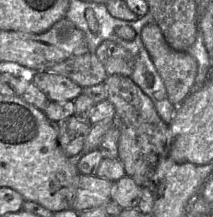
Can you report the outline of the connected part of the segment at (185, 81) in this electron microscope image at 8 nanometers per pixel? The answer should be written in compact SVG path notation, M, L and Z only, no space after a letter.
M155 23L146 24L140 36L165 84L170 102L178 107L195 87L196 59L188 51L171 48Z

